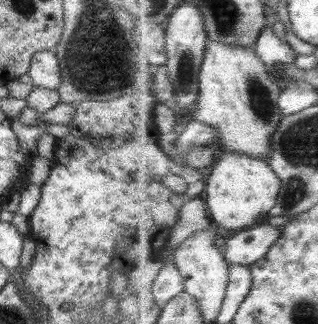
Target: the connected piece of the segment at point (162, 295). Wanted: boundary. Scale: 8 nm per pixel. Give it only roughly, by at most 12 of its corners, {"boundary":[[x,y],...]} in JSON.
{"boundary":[[166,260],[151,291],[162,308],[186,291],[176,262]]}

